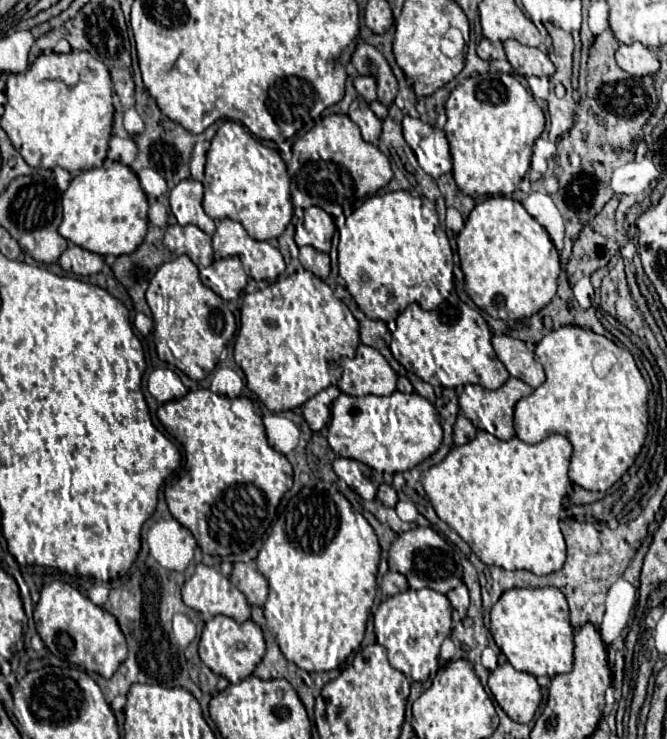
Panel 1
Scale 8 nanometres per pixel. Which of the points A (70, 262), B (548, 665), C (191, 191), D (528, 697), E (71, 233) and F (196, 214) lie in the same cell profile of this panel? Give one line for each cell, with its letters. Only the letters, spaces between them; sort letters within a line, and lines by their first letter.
A
B
C F
D
E

